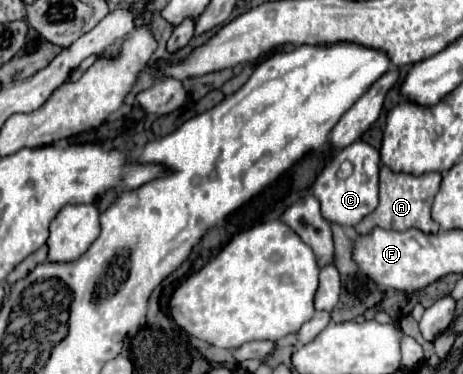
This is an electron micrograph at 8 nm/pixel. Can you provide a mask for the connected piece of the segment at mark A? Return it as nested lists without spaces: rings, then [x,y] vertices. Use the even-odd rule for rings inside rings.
[[[387,166],[381,168],[379,172],[379,206],[375,212],[365,216],[357,226],[357,234],[371,234],[373,228],[385,228],[385,230],[409,230],[409,228],[419,228],[425,234],[437,234],[439,224],[431,218],[431,204],[433,198],[439,190],[441,184],[441,174],[431,172],[431,174],[421,174],[421,176],[411,176],[411,174],[395,174]]]

